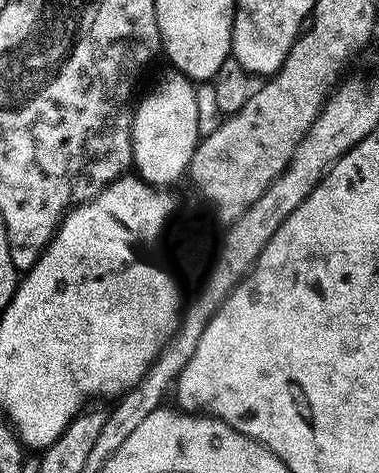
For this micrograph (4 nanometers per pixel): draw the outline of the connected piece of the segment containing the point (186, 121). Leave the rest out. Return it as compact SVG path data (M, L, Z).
M171 72L168 78L161 79L143 99L138 99L133 122L131 161L138 177L150 186L174 187L174 182L190 171L193 152L198 148L201 137L197 124L195 88L196 83L190 78Z

